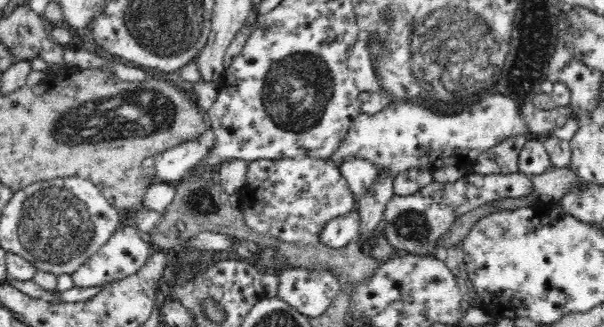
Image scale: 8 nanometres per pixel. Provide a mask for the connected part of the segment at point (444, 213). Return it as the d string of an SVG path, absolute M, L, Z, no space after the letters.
M524 173L467 174L455 183L431 182L413 195L393 195L383 209L381 232L396 249L404 249L417 256L442 257L443 249L437 243L449 231L453 221L472 207L485 205L503 197L523 197L531 191L531 178Z

